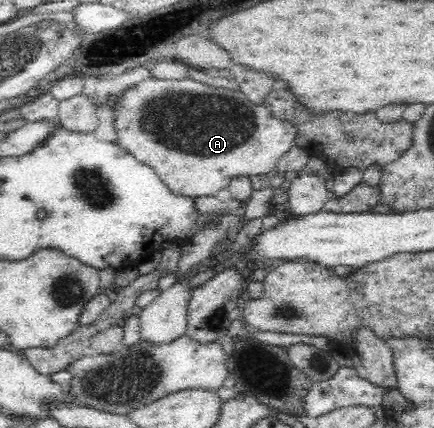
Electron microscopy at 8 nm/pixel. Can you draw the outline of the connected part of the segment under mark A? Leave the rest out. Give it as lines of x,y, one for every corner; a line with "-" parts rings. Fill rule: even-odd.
148,77
138,82
130,92
116,104
114,114
116,122
113,127
118,135
116,144
122,146
129,154
142,164
152,168
168,184
173,193
184,196
216,196
235,177
256,175
271,176
277,169
278,162
294,146
298,137
298,127
284,119
274,116
263,104
254,104
242,91
226,88
210,88
191,78
184,80
162,80
-
164,140
178,140
178,144
160,144

